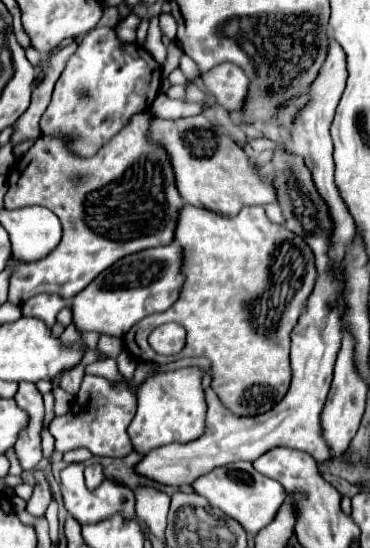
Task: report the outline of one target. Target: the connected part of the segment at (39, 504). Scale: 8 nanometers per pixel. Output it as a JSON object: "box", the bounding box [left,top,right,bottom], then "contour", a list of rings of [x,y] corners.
{"box":[26,470,50,516],"contour":[[[34,470],[34,480],[36,480],[34,494],[28,500],[26,510],[32,516],[44,516],[44,512],[48,508],[48,502],[50,502],[50,486],[48,486],[48,480],[46,480],[46,476],[44,476],[42,470]]]}

